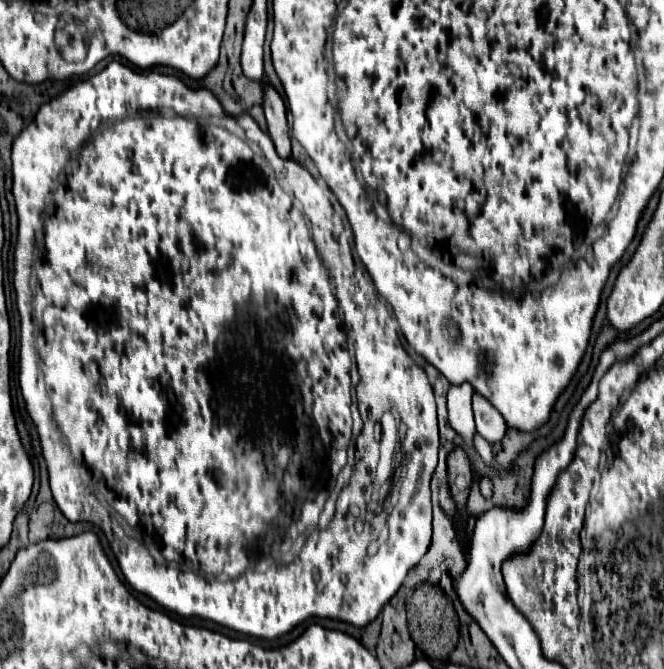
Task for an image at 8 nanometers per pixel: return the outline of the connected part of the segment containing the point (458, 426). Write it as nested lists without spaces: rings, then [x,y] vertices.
[[[452,384],[448,390],[448,420],[450,426],[464,438],[472,440],[476,426],[472,416],[472,384]]]

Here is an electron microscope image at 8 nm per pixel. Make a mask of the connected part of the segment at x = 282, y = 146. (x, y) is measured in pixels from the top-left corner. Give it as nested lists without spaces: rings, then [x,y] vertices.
[[[266,86],[264,114],[266,114],[266,122],[268,122],[268,134],[276,146],[278,156],[290,158],[292,144],[290,144],[290,134],[288,134],[286,106],[284,106],[284,100],[280,98],[280,94],[272,86]]]

